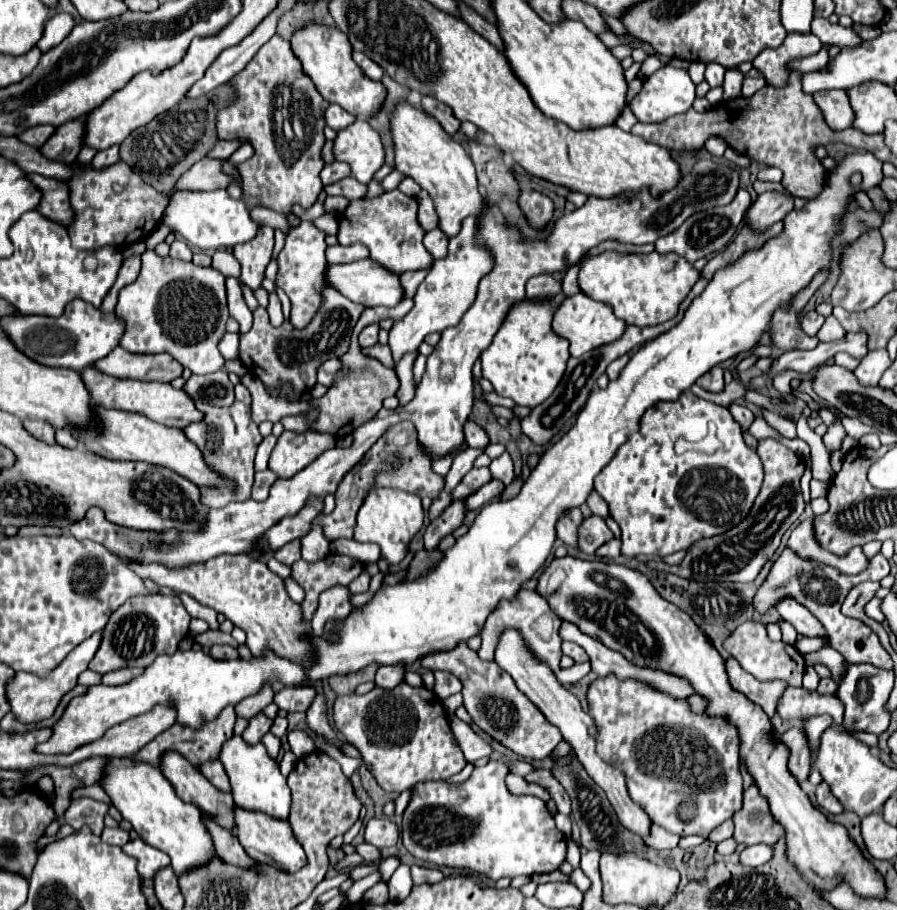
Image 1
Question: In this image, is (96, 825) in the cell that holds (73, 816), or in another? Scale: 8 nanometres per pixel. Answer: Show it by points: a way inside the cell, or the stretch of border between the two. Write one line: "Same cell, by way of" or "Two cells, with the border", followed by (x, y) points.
Same cell, by way of (87, 810)

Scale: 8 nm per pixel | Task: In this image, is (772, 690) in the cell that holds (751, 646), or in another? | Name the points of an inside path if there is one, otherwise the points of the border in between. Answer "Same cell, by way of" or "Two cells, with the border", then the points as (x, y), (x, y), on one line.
Two cells, with the border (732, 658), (742, 666), (742, 669), (751, 673), (760, 681), (781, 679), (786, 680), (789, 686)

